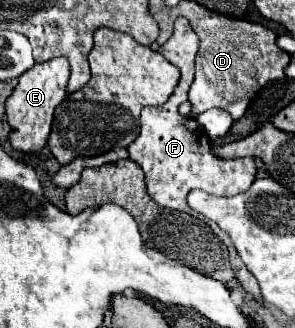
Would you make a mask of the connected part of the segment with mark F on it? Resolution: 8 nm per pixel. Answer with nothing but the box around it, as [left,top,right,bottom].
[128,17,256,215]

